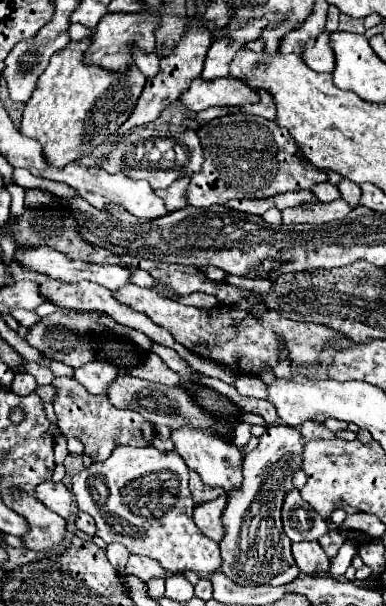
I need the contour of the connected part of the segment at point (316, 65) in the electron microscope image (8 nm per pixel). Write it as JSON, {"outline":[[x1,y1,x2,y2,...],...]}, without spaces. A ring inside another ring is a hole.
{"outline":[[323,31,303,45,303,61,313,71,333,71,333,49,329,47,329,33]]}

